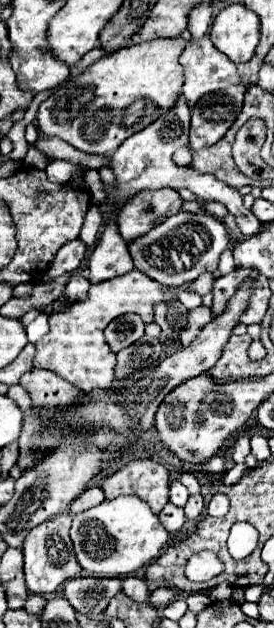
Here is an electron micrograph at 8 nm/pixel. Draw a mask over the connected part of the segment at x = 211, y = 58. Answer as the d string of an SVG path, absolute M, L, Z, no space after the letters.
M203 37L201 41L189 41L179 57L179 63L185 67L183 97L189 109L193 109L195 103L211 91L241 83L237 63L213 49L209 37Z

